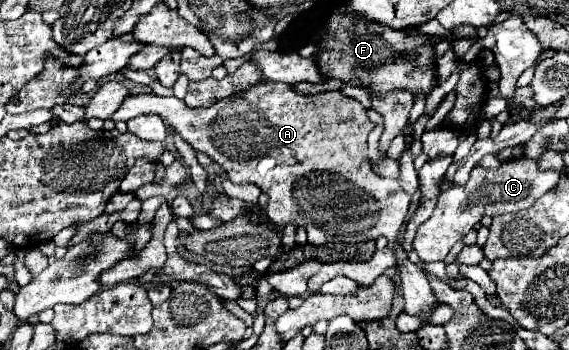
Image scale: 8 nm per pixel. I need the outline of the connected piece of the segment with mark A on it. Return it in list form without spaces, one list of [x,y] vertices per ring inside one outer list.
[[[261,81],[255,89],[239,93],[239,97],[225,97],[211,107],[191,109],[177,97],[159,97],[155,93],[141,93],[125,97],[123,105],[109,117],[111,121],[129,121],[137,115],[155,113],[159,115],[173,131],[177,131],[195,151],[201,151],[219,163],[229,181],[233,183],[253,183],[269,197],[267,217],[285,227],[289,223],[303,227],[307,231],[311,245],[329,245],[329,243],[361,243],[367,239],[377,239],[379,235],[387,237],[389,249],[395,253],[397,269],[401,275],[401,289],[405,297],[405,309],[409,315],[425,315],[423,323],[429,321],[435,297],[429,285],[427,275],[407,259],[407,253],[401,243],[397,243],[399,229],[405,221],[411,197],[401,189],[393,179],[383,179],[371,169],[371,159],[367,155],[367,135],[375,127],[369,121],[367,109],[339,91],[327,91],[317,95],[295,93],[287,83]]]

